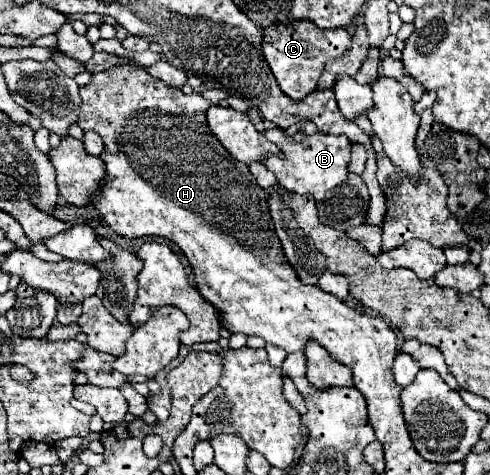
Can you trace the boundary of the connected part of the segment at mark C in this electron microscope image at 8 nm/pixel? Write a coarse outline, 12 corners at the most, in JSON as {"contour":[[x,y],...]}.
{"contour":[[309,20],[263,30],[263,54],[291,100],[353,44]]}

